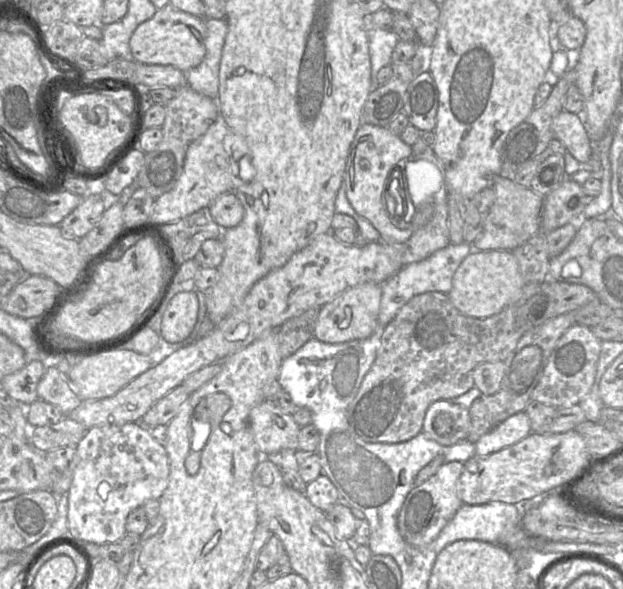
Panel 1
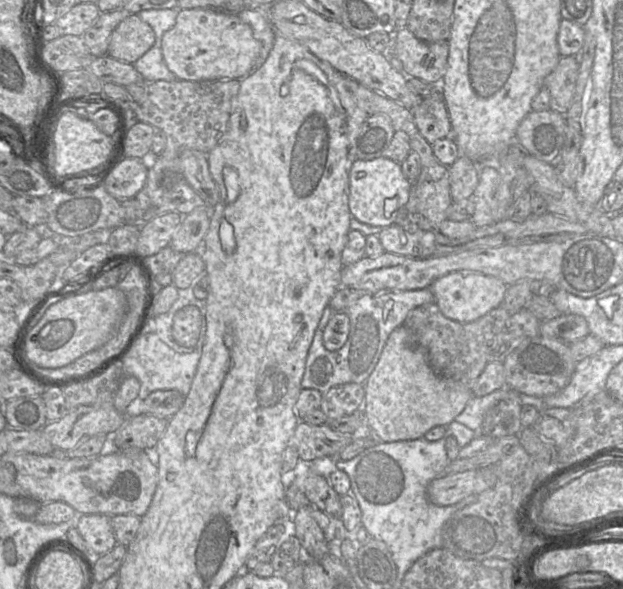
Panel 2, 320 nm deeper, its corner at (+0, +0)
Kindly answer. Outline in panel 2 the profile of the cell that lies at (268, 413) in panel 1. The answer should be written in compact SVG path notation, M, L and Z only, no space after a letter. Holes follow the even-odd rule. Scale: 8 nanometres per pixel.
M300 420L290 439L301 460L313 461L321 457L338 457L353 442L352 434L334 431L328 424L311 425Z

